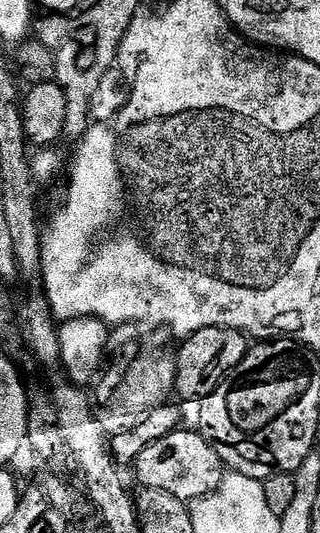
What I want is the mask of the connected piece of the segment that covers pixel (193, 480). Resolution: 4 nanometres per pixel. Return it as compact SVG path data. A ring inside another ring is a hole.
M180 428L169 436L144 446L143 451L135 458L133 471L139 477L140 487L169 492L169 496L177 496L181 501L190 504L196 498L204 498L218 488L225 467L202 434L194 429L187 429Z

